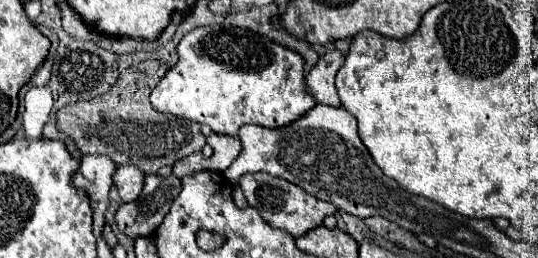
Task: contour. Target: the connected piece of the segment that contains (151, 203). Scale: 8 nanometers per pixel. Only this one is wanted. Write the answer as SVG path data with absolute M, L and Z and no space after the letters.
M147 174L141 196L129 204L119 206L115 214L117 232L131 240L143 234L153 234L169 212L169 206L177 198L179 190L181 180L173 174L167 178Z

